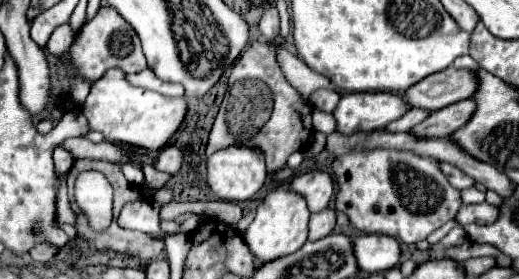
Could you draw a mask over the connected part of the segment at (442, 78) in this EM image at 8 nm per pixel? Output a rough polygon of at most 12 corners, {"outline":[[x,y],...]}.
{"outline":[[433,73],[405,91],[409,109],[437,111],[469,99],[477,77]]}

